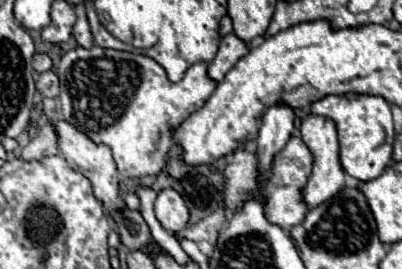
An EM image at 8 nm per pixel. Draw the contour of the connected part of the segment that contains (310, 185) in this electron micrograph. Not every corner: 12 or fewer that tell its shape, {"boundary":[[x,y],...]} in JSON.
{"boundary":[[310,115],[302,141],[314,163],[302,189],[308,207],[334,197],[344,187],[336,127]]}

